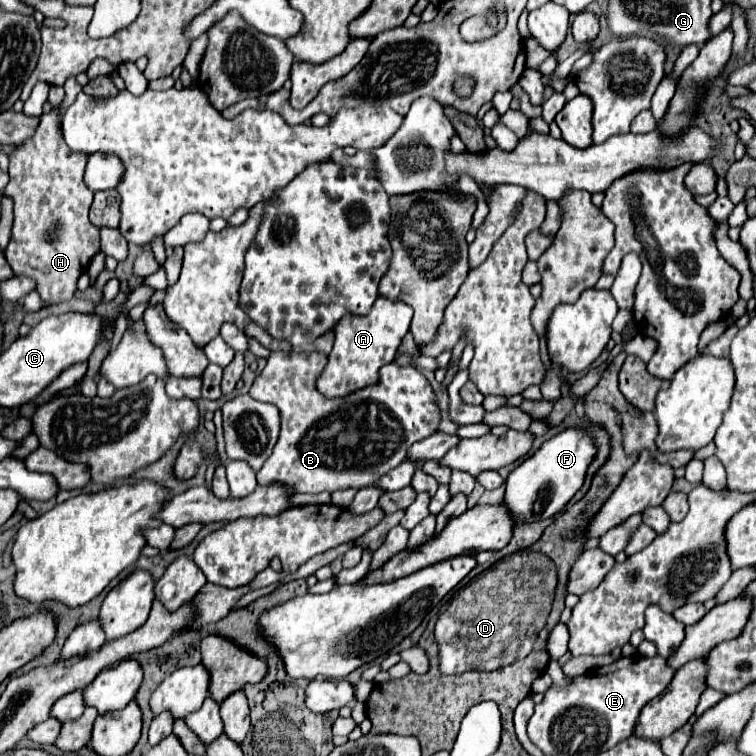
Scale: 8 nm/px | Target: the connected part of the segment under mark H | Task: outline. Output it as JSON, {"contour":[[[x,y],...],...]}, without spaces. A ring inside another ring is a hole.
{"contour":[[[70,76],[64,82],[66,100],[60,110],[40,116],[40,124],[30,140],[18,144],[10,154],[10,182],[2,196],[14,200],[14,226],[12,240],[4,250],[14,274],[28,276],[38,282],[38,294],[48,304],[66,302],[76,292],[78,278],[86,272],[90,260],[100,252],[100,230],[90,224],[88,210],[94,192],[84,184],[84,168],[88,154],[72,152],[60,130],[60,118],[78,96],[82,86]]]}

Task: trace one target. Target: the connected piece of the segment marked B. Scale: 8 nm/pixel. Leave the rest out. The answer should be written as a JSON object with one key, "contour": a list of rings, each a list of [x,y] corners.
{"contour":[[[272,352],[264,372],[256,376],[250,396],[258,402],[274,404],[280,412],[280,438],[272,456],[266,460],[266,466],[262,466],[262,470],[256,474],[260,486],[282,484],[290,494],[318,494],[372,486],[378,478],[382,478],[382,474],[390,472],[402,462],[402,458],[406,458],[406,450],[414,442],[428,438],[438,428],[440,412],[434,402],[434,392],[424,374],[414,366],[398,366],[394,362],[386,364],[380,370],[378,386],[368,386],[366,390],[358,390],[346,398],[324,398],[318,394],[318,390],[314,390],[314,378],[318,378],[326,362],[326,354],[320,352]]]}

